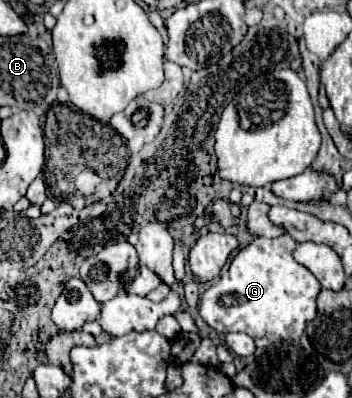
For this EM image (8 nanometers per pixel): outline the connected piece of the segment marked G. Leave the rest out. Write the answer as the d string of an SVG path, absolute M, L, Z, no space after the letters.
M287 233L275 239L255 237L247 247L243 247L239 255L231 261L227 277L221 277L215 285L211 285L205 293L201 293L199 313L205 319L205 323L213 327L217 333L241 331L255 339L269 337L271 341L299 339L307 323L317 317L317 295L321 291L321 285L307 267L303 267L301 263L293 259L295 247L297 247L297 241Z

